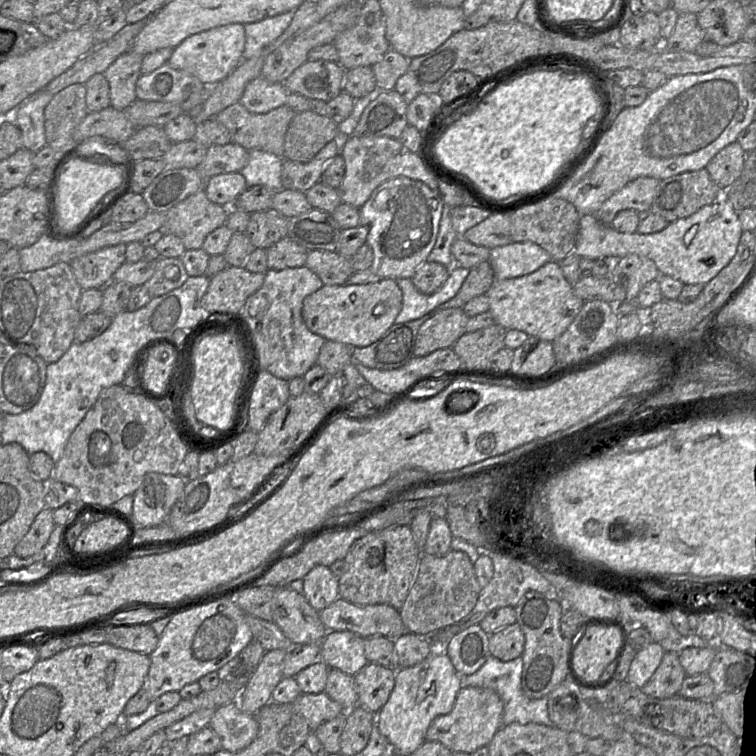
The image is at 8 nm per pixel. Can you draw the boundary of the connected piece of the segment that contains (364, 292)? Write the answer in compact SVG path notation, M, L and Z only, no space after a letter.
M393 278L366 284L323 285L304 299L302 317L310 331L326 340L341 342L351 348L366 347L395 323L402 300L402 290Z

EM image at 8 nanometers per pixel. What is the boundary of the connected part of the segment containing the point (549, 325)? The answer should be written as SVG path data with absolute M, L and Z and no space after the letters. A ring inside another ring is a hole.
M550 260L527 275L496 280L485 294L489 298L489 311L494 323L506 330L520 330L551 342L568 328L584 304L555 260Z

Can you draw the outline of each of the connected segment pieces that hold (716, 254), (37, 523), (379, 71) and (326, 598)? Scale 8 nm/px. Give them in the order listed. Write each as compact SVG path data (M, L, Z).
M725 192L721 198L706 205L685 218L669 222L667 227L655 233L619 232L611 225L602 224L593 214L582 214L577 232L575 251L581 257L598 259L600 257L624 257L628 254L646 256L656 262L660 275L671 275L686 284L707 284L735 256L738 244L743 234L743 226L738 212L726 198Z
M50 508L41 510L29 531L14 548L14 554L21 558L28 558L46 546L56 526L53 512L54 510Z
M390 49L372 65L378 91L393 90L398 79L409 70L410 59Z
M316 565L306 574L303 581L303 595L317 611L328 607L339 597L339 578L328 566Z

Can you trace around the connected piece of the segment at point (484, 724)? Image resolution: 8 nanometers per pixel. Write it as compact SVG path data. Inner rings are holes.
M463 687L459 690L453 709L444 715L437 716L430 724L425 739L427 741L437 741L454 752L473 753L478 747L488 746L496 731L502 725L502 715L504 705L499 695L490 688Z

